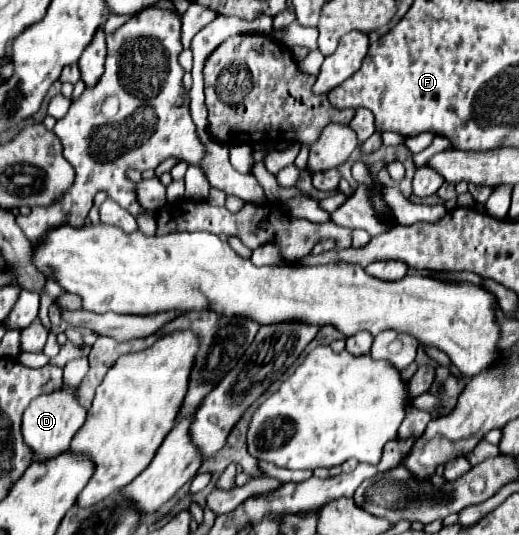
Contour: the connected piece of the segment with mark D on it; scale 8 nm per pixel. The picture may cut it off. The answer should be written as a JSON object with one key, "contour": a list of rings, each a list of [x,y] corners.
{"contour":[[[64,383],[54,393],[44,393],[32,399],[28,409],[24,411],[22,433],[24,433],[26,445],[34,449],[34,461],[44,461],[66,451],[70,447],[72,437],[84,425],[84,421],[86,421],[86,409],[78,403],[78,387]]]}

